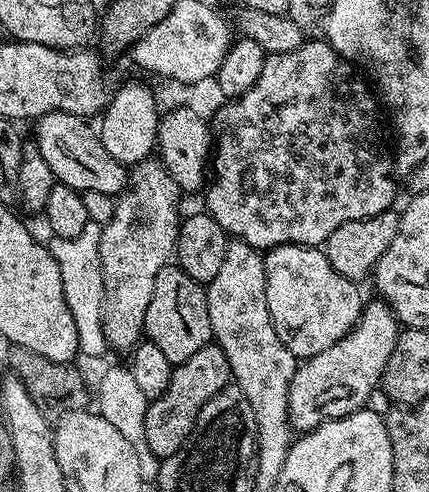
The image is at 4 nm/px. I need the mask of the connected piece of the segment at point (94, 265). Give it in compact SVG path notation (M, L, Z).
M87 222L85 229L77 237L68 239L52 238L49 250L57 269L61 269L61 285L65 293L65 305L73 313L73 323L77 325L79 355L95 359L98 355L108 354L107 338L103 332L103 273L101 271L101 227Z

